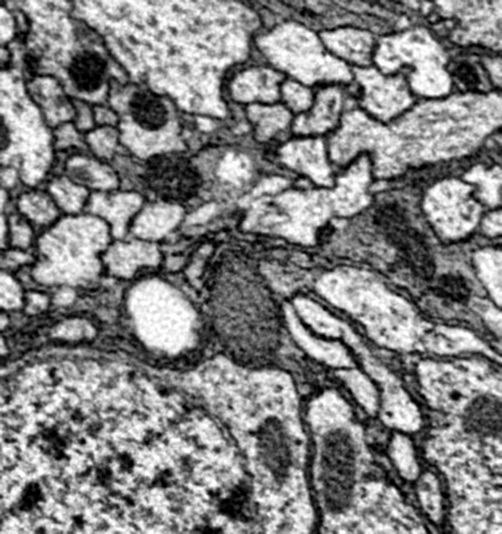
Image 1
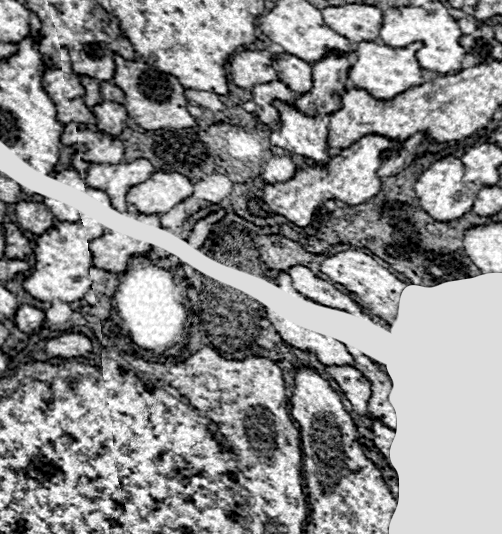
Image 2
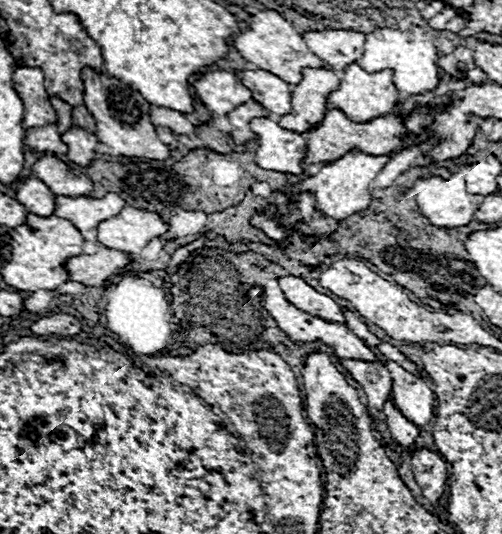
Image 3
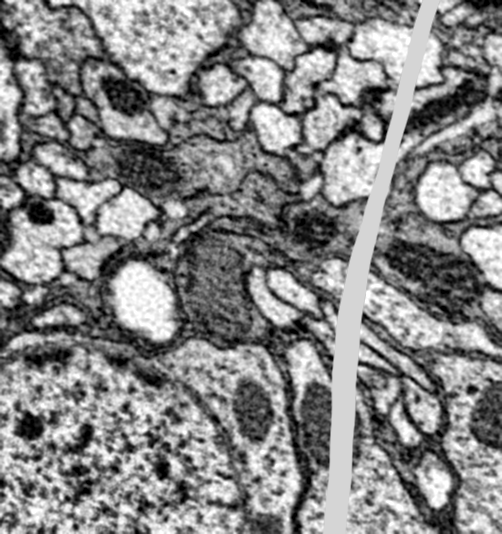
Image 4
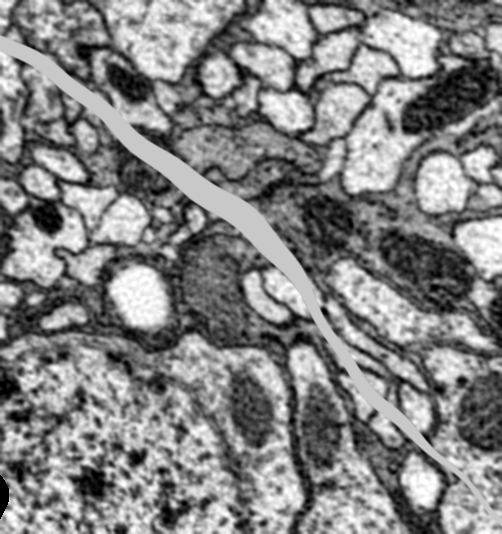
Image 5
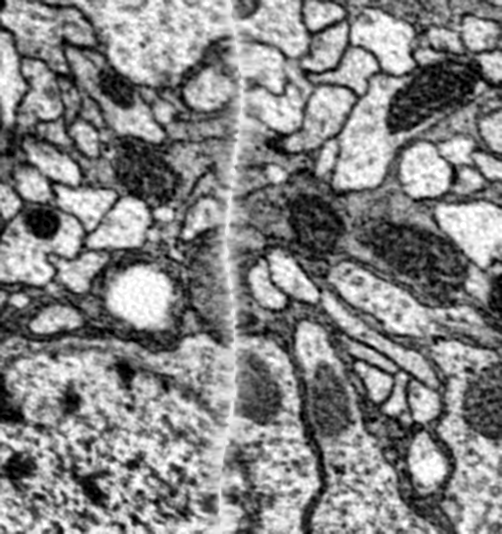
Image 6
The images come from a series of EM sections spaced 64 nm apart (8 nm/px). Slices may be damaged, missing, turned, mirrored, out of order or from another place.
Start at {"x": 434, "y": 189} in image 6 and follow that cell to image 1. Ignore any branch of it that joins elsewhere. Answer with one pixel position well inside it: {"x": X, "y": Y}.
{"x": 447, "y": 205}

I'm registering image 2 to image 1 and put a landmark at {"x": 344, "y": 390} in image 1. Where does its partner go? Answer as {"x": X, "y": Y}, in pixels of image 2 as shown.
{"x": 333, "y": 388}

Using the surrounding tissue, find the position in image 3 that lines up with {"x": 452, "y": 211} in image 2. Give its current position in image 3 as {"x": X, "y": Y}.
{"x": 458, "y": 225}

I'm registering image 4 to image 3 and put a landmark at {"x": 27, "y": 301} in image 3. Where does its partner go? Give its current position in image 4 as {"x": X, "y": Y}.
{"x": 31, "y": 295}

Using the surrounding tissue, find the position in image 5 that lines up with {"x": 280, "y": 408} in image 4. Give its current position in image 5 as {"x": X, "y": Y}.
{"x": 282, "y": 423}

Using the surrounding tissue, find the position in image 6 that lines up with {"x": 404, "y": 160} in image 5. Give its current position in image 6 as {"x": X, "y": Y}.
{"x": 391, "y": 157}

